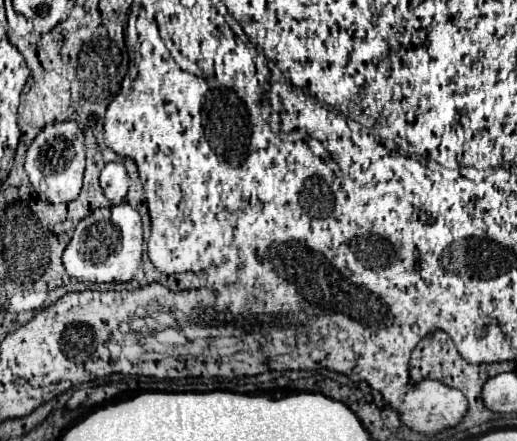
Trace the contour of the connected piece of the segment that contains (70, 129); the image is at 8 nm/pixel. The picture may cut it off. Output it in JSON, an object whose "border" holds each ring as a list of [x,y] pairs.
{"border":[[[63,121],[47,125],[29,145],[25,157],[25,171],[29,175],[35,191],[45,197],[49,203],[67,203],[73,201],[83,183],[85,171],[85,137],[75,121]]]}

